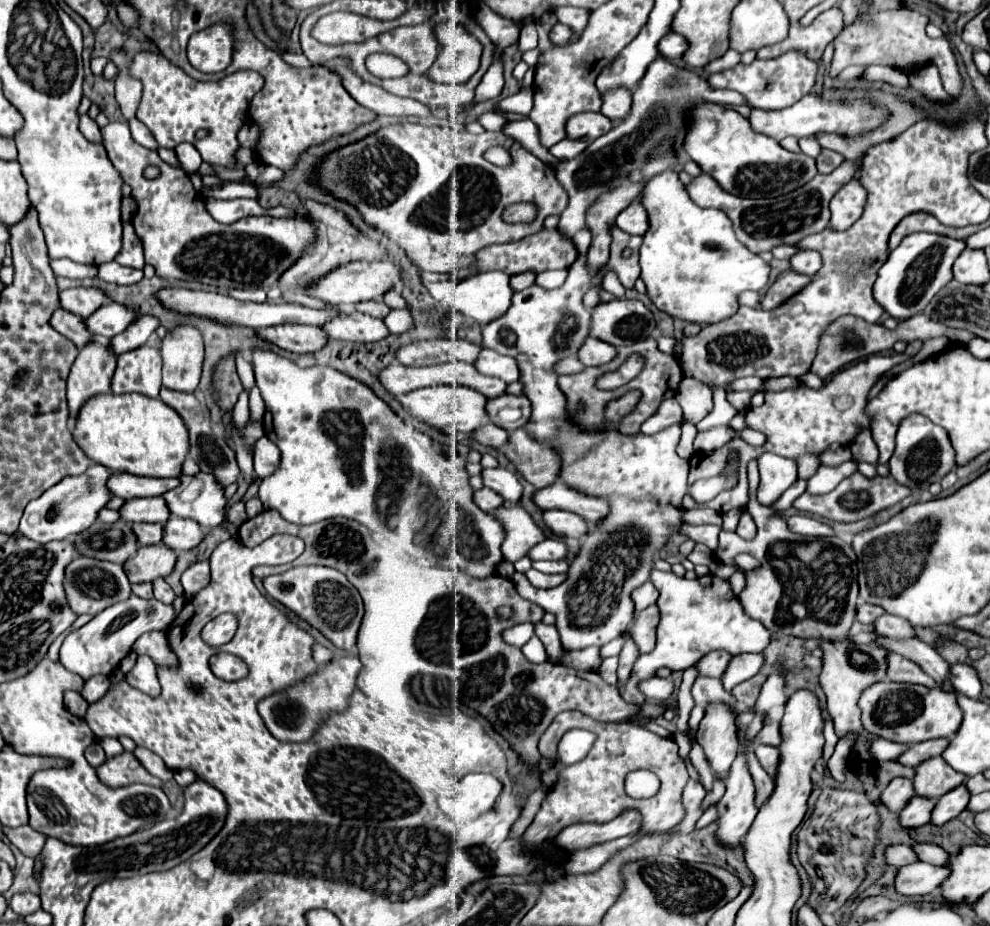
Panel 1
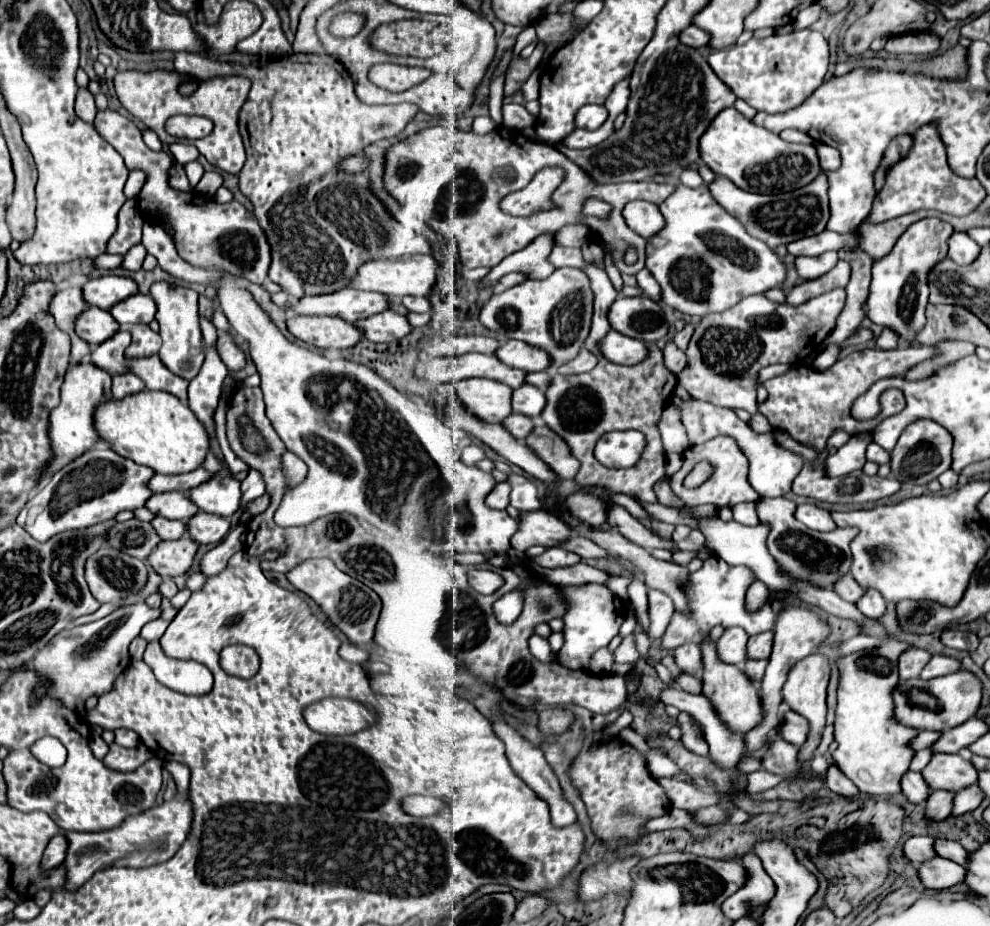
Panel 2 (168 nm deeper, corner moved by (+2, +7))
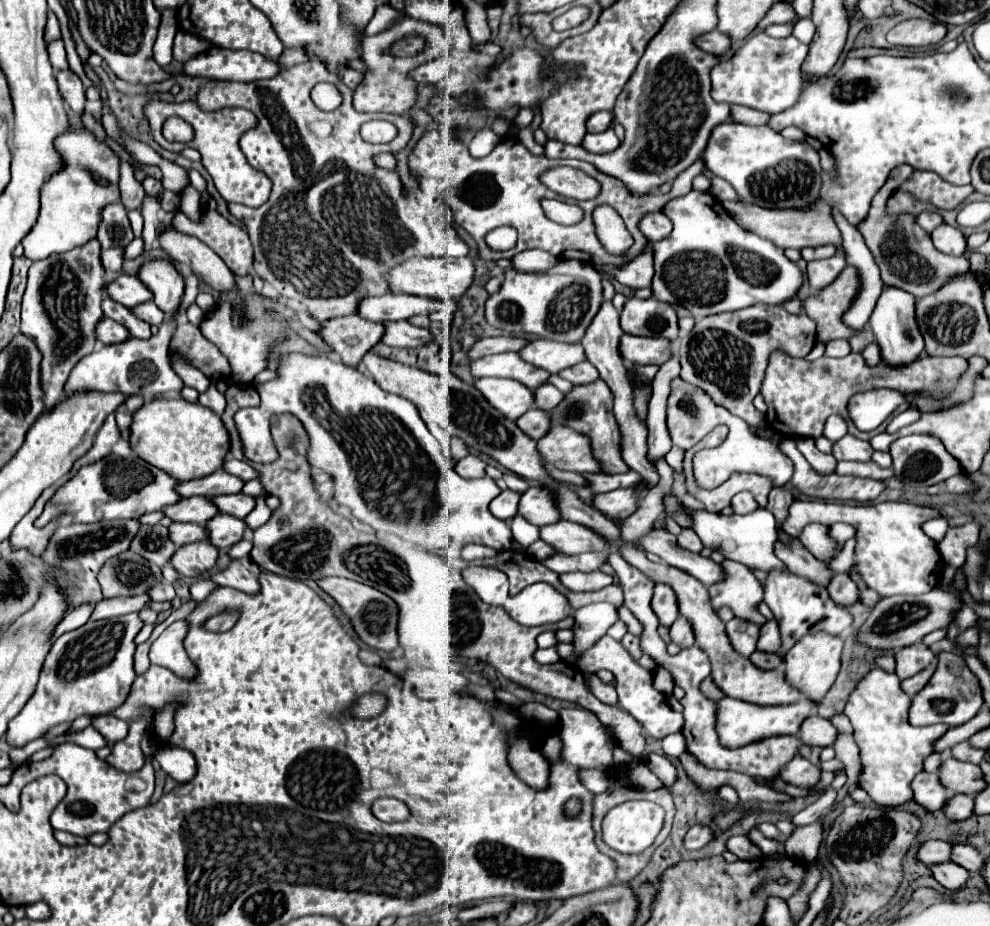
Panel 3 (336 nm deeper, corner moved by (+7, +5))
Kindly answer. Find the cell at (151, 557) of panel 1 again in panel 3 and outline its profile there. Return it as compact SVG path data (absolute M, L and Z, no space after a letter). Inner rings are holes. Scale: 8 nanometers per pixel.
M192 542L180 546L176 550L176 556L172 556L174 568L182 576L190 576L190 578L196 578L208 572L210 568L214 568L216 560L218 560L218 548L212 546L210 542Z

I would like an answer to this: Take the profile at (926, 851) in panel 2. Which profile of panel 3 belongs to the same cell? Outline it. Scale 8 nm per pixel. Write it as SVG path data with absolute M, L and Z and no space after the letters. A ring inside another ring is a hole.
M928 840L922 844L918 858L926 864L926 866L934 866L934 864L942 864L948 862L952 856L952 842L944 842L944 840Z

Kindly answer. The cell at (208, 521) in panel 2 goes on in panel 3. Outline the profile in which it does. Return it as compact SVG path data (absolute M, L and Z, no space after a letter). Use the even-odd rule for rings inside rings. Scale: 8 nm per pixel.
M220 514L216 516L216 520L210 520L206 524L208 534L210 534L210 542L216 544L216 548L220 550L228 550L230 546L234 546L236 542L240 542L244 538L246 532L246 522L230 516L230 514Z

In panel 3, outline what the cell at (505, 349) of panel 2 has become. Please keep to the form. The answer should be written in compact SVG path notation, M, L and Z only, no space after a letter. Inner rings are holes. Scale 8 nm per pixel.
M532 340L528 348L520 350L520 356L538 368L548 368L548 372L558 374L564 368L580 364L586 360L586 352L582 344L564 344L554 340Z

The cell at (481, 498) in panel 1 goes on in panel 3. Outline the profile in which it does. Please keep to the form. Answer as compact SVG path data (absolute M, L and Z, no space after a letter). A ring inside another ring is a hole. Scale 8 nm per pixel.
M504 490L500 496L496 496L496 500L492 500L490 512L496 518L502 518L502 520L508 520L510 522L518 514L518 500L520 500L520 494L518 492Z

